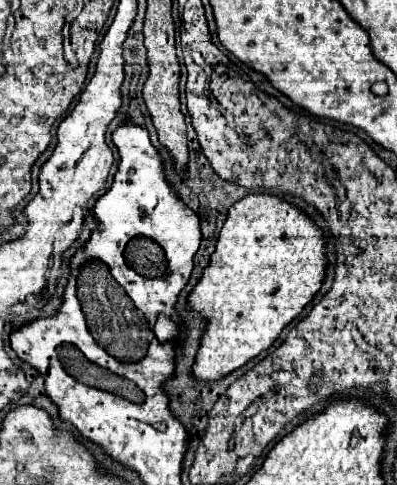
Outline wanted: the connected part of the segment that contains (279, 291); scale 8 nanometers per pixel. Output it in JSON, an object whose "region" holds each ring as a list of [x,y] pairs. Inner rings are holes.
{"region":[[[251,193],[233,203],[219,233],[211,263],[203,269],[199,283],[193,287],[187,299],[187,311],[201,313],[201,317],[207,321],[207,327],[201,333],[201,345],[193,361],[193,379],[199,383],[223,379],[261,351],[269,349],[279,333],[319,291],[325,277],[325,265],[327,259],[321,229],[317,229],[311,219],[291,203],[267,193]]]}

